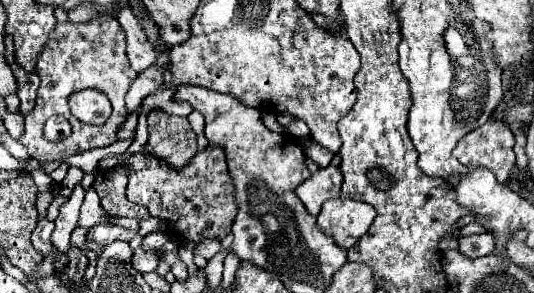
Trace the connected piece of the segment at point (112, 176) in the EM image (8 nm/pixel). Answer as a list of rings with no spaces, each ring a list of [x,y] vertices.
[[[125,164],[117,166],[109,172],[105,170],[105,172],[97,174],[93,188],[101,198],[103,210],[111,216],[125,216],[125,218],[135,218],[135,220],[149,218],[149,212],[143,206],[137,206],[127,200],[127,196],[125,196],[127,182],[129,182],[129,174],[127,174]]]

